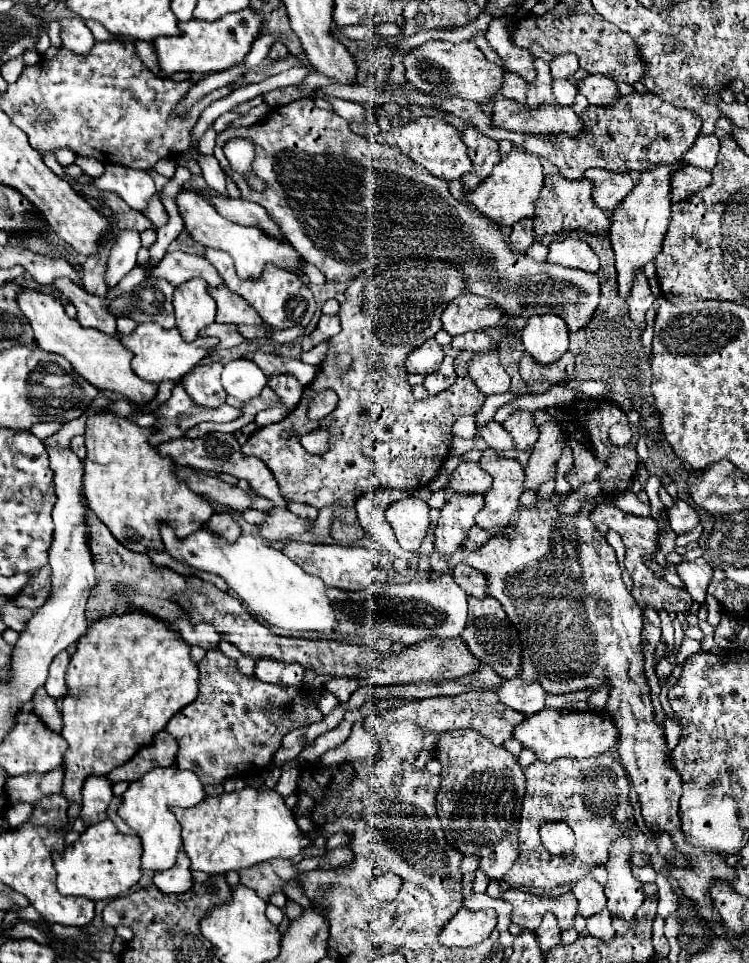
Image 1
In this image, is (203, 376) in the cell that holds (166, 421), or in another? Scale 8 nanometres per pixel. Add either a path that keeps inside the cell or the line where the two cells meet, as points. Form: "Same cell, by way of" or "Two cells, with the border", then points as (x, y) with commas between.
Two cells, with the border (180, 383), (181, 386), (184, 386), (185, 392), (193, 399), (193, 402), (196, 402), (203, 408), (217, 409), (226, 403)

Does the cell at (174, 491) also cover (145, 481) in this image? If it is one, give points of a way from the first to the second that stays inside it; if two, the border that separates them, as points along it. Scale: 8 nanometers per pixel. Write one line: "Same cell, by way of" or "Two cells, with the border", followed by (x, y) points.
Same cell, by way of (161, 479)

